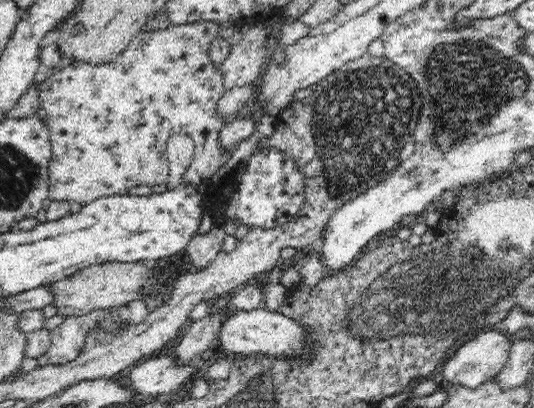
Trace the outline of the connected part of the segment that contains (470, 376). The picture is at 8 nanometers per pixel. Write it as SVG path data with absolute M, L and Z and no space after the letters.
M490 329L479 332L473 339L465 342L454 351L443 365L444 384L461 385L462 388L477 389L479 385L496 378L505 367L512 341L507 336Z

